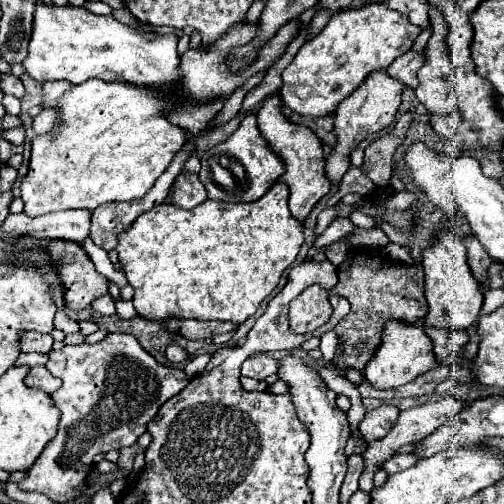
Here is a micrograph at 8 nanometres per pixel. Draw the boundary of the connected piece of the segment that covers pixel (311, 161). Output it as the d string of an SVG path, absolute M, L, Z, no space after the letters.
M278 92L270 94L264 98L258 114L258 130L264 136L264 140L268 142L268 148L276 154L280 154L280 158L284 158L284 166L286 172L278 178L280 182L286 182L290 188L290 212L304 220L310 210L314 208L314 204L328 194L330 190L330 180L324 174L324 154L322 154L322 142L320 138L306 126L302 124L294 124L290 122L284 112L282 112L282 100L278 96Z

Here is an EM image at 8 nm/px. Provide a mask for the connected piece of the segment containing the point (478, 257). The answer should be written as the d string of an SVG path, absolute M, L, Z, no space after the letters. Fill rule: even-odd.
M470 234L470 236L464 238L464 246L468 250L468 264L470 264L476 280L486 278L486 270L490 266L490 258L488 258L488 252L484 250L484 246L480 246L480 240Z

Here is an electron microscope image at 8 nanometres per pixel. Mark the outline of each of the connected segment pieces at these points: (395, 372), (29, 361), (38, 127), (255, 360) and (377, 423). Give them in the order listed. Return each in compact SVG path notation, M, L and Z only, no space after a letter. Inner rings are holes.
M386 322L384 324L384 338L376 348L372 360L364 368L364 376L374 388L396 388L406 382L412 382L416 376L432 370L436 366L436 356L432 350L430 338L424 334L422 328L408 322Z
M20 354L18 356L18 360L16 360L16 364L24 364L24 366L38 366L38 364L46 364L48 362L48 354Z
M44 108L36 118L34 118L34 132L36 134L48 134L52 128L60 124L60 112L56 108Z
M258 354L258 356L250 356L244 364L242 364L242 376L248 378L256 378L256 380L264 380L266 376L278 372L278 360L274 360L268 354Z
M378 406L376 410L364 416L364 420L360 422L360 432L366 438L366 442L382 438L392 430L398 416L400 410L396 406Z

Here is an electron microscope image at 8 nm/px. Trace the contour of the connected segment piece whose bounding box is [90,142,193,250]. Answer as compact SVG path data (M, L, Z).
M187 142L181 151L174 156L172 162L170 162L170 166L168 166L168 170L156 180L156 184L152 186L152 190L150 190L144 198L140 198L140 200L130 200L130 202L108 202L108 204L98 206L98 208L94 210L94 214L92 214L92 230L90 230L90 238L94 240L94 244L102 246L104 250L114 250L114 246L118 244L118 234L120 234L120 230L124 230L126 226L130 226L130 224L132 224L140 214L144 214L146 210L150 210L150 208L154 208L156 204L164 202L164 198L168 196L170 184L174 182L176 174L180 174L180 170L184 168L184 163L190 157L192 149L193 143Z

